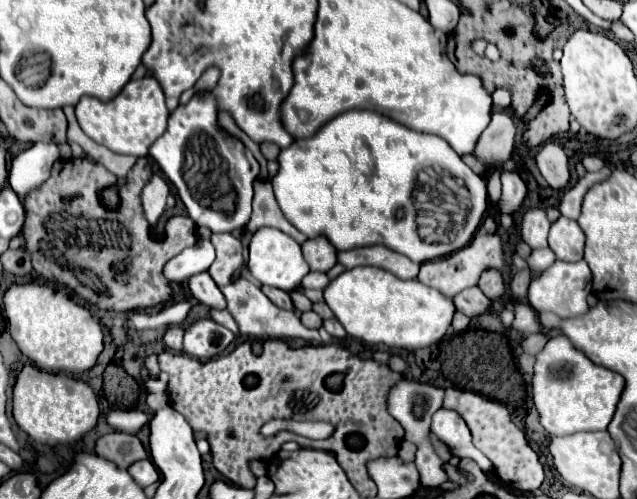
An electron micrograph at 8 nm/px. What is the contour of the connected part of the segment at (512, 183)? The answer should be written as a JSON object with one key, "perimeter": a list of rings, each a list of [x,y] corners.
{"perimeter":[[[504,169],[500,173],[500,179],[502,179],[502,195],[497,203],[498,211],[499,213],[514,213],[518,211],[527,195],[527,185],[520,177],[520,173],[512,169]]]}

